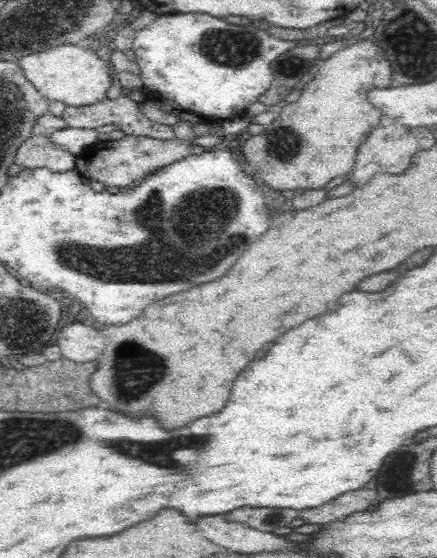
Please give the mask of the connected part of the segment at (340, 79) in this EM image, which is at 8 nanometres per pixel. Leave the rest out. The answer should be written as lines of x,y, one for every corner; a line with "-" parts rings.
357,40
341,51
332,53
323,61
323,67
305,85
301,96
294,103
282,103
282,110
277,118
265,127
259,135
249,137
245,142
235,142
235,147
243,147
255,173
255,178
269,185
273,195
287,189
321,189
325,183
343,174
349,174
357,161
359,146
367,136
379,125
382,113
367,99
367,91
391,86
392,70
383,56
383,51
372,40

